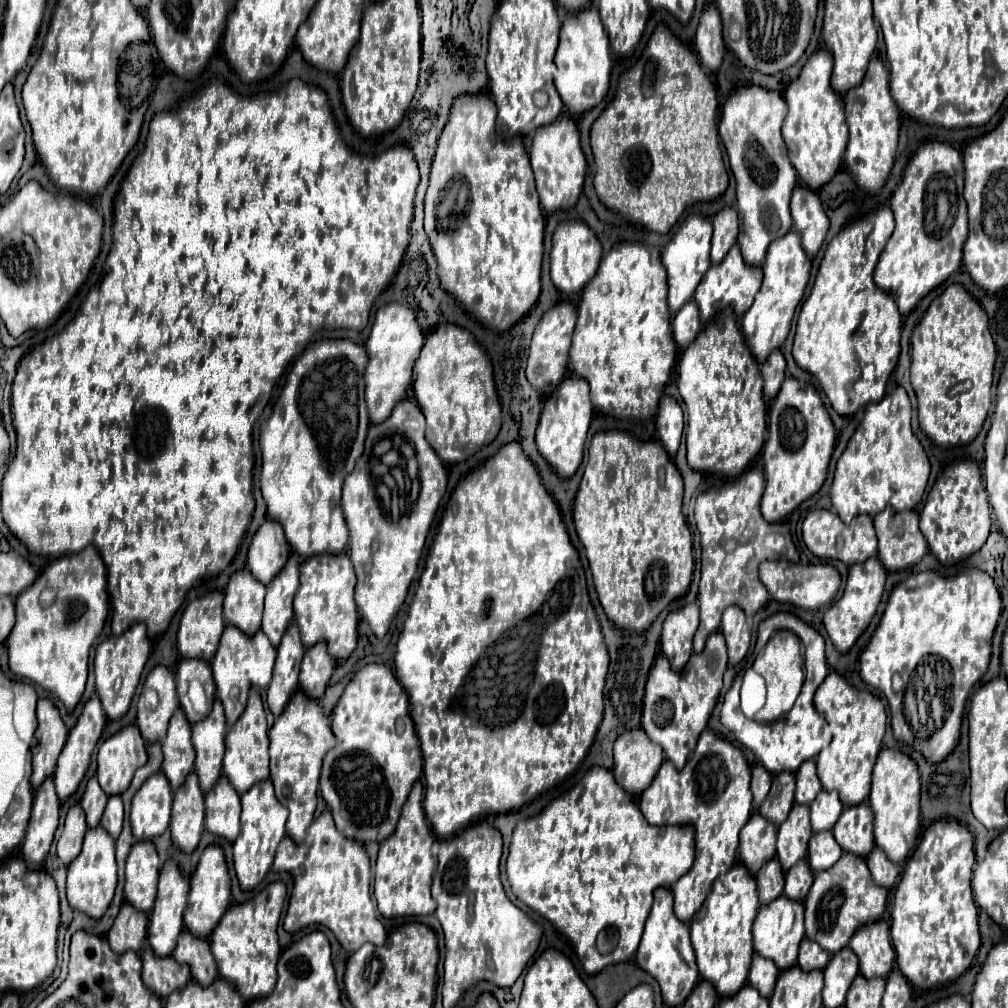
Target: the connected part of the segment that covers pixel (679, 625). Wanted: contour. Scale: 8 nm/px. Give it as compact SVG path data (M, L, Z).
M690 602L672 610L662 628L662 654L668 656L674 670L682 670L692 654L692 638L698 628L698 604Z

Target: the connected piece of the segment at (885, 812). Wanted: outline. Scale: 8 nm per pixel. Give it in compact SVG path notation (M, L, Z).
M882 748L872 774L872 792L868 802L874 812L874 840L892 862L902 862L908 858L916 846L920 830L920 774L916 762L896 750Z

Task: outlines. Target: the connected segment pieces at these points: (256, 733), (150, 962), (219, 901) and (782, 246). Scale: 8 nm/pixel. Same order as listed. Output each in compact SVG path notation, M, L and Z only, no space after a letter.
M250 690L248 704L242 716L232 724L230 732L226 734L226 754L224 754L224 774L232 782L238 794L244 794L250 786L270 776L268 770L268 726L266 726L266 712L260 700L258 690Z
M150 946L142 950L142 982L154 994L166 998L170 992L184 988L190 980L190 966L178 964L172 956L156 956Z
M210 844L202 852L200 862L190 878L190 894L188 894L188 906L184 910L184 926L192 934L200 938L208 938L216 922L220 922L220 918L224 916L228 904L230 904L230 874L224 860L224 850L218 844Z
M790 230L782 238L774 240L770 244L768 252L766 252L766 258L764 258L764 264L762 264L762 272L764 272L762 288L756 294L754 304L742 316L742 324L740 324L752 354L760 362L766 360L768 354L774 348L780 348L784 344L784 340L786 340L786 336L790 332L790 322L792 322L794 310L796 310L798 302L804 296L806 284L808 284L808 278L810 278L810 258L802 250L800 234Z

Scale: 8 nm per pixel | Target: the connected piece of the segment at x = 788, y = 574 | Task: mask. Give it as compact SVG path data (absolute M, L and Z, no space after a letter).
M762 562L758 568L762 584L768 588L770 596L778 602L790 602L794 606L816 610L828 606L840 590L840 572L832 564L782 564L782 562Z

